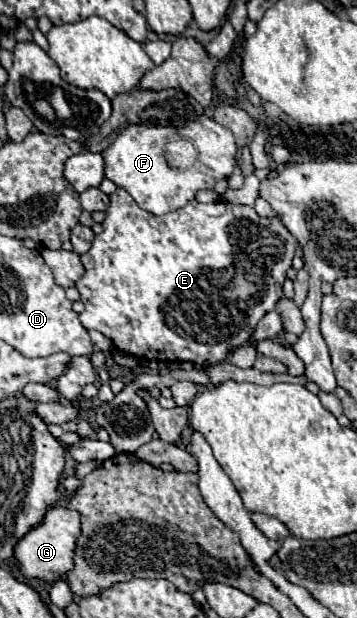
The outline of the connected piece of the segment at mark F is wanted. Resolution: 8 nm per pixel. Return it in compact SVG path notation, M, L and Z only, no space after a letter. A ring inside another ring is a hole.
M200 115L200 119L194 119L184 127L128 125L102 155L106 161L106 177L110 181L126 189L142 209L154 215L166 215L174 209L184 207L196 197L198 191L212 189L216 181L230 177L236 167L236 151L238 147L234 143L234 135L210 117ZM176 137L188 137L194 141L200 157L198 165L194 165L192 169L178 171L166 165L164 145Z

